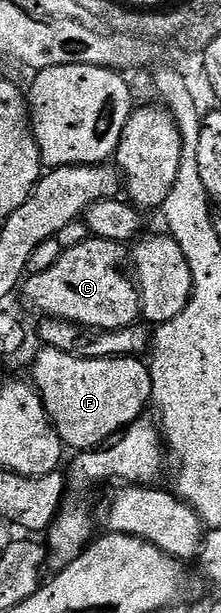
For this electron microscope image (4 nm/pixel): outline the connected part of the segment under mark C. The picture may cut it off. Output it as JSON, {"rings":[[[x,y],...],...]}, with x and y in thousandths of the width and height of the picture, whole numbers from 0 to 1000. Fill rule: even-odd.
{"rings":[[[425,385],[389,387],[380,395],[339,398],[335,401],[281,406],[267,424],[249,424],[249,431],[231,431],[231,437],[213,437],[213,444],[176,444],[172,447],[131,447],[109,455],[104,475],[113,473],[113,493],[149,506],[172,506],[172,514],[213,519],[281,519],[308,525],[335,525],[362,532],[385,532],[398,538],[534,538],[538,535],[575,535],[579,532],[624,530],[638,519],[638,491],[629,489],[629,476],[620,475],[620,462],[579,445],[575,449],[548,442],[548,432],[575,427],[575,408],[552,396],[502,390],[434,388]]]}

